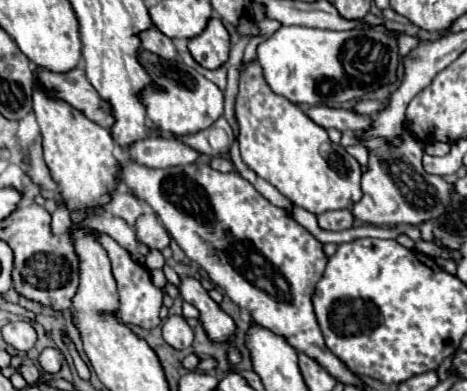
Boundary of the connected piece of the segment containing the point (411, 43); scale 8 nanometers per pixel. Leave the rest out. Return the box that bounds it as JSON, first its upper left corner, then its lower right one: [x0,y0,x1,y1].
[398,35,419,57]

